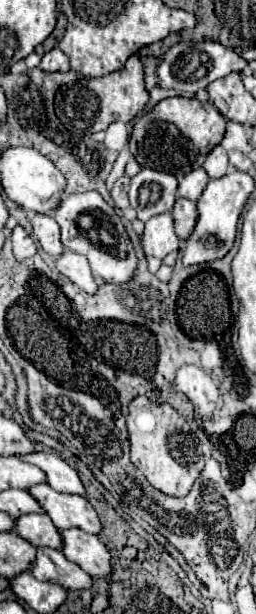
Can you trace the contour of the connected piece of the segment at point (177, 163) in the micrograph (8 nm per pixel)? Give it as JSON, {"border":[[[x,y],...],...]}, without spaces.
{"border":[[[166,98],[134,124],[130,152],[140,166],[174,174],[180,180],[202,166],[208,152],[220,144],[224,128],[224,116],[210,102],[200,102],[196,98]]]}

